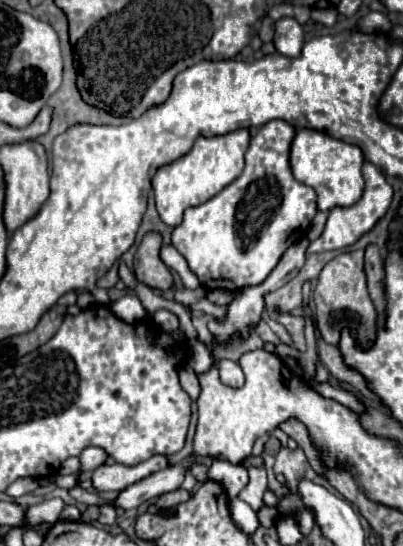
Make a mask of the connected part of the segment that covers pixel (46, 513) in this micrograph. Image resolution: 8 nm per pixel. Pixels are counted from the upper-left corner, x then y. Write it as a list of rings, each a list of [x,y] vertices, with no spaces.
[[[48,498],[36,506],[30,506],[28,512],[32,514],[28,524],[34,522],[34,526],[40,526],[40,524],[54,524],[58,518],[60,518],[60,512],[64,508],[64,500],[62,498]]]

